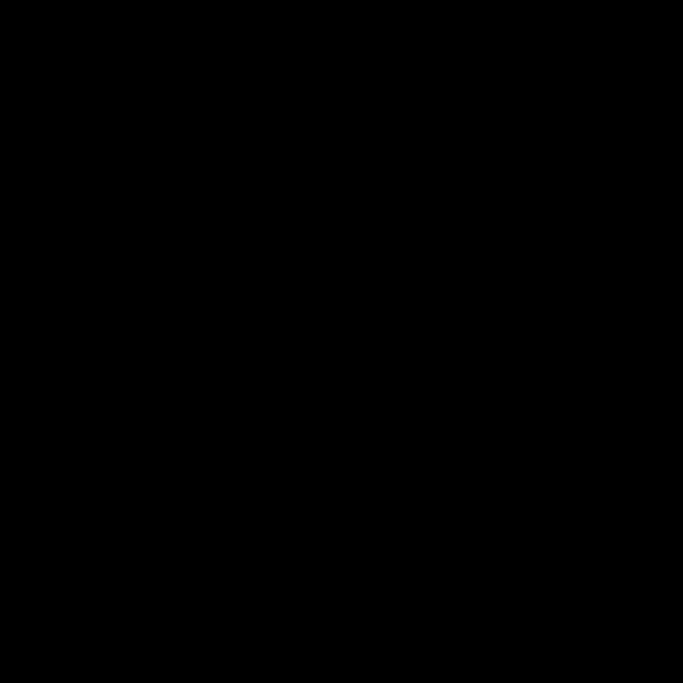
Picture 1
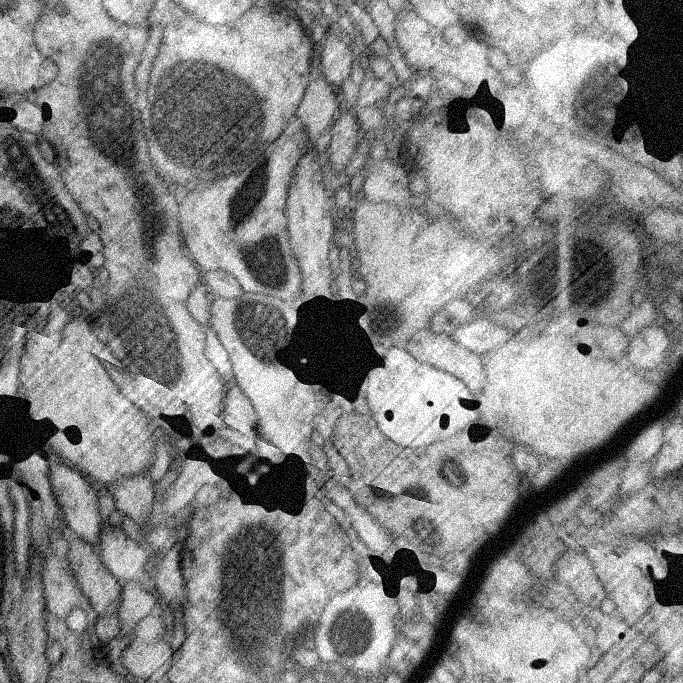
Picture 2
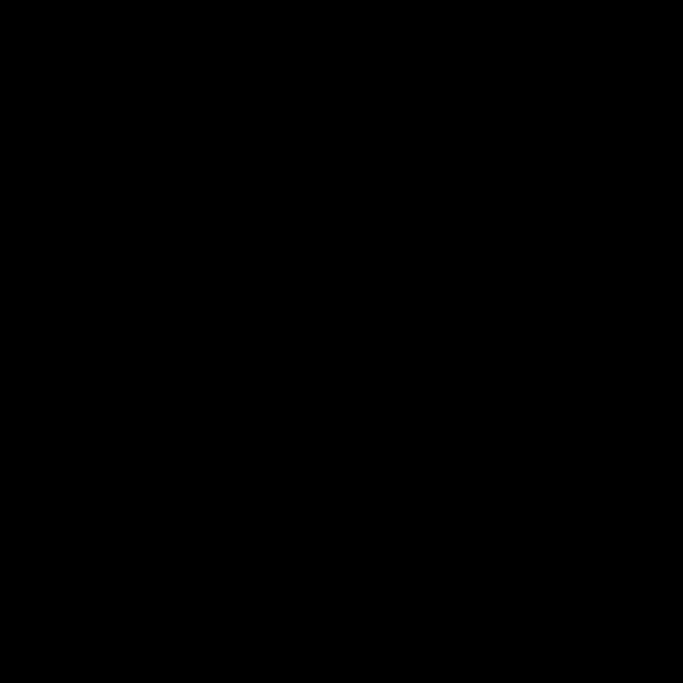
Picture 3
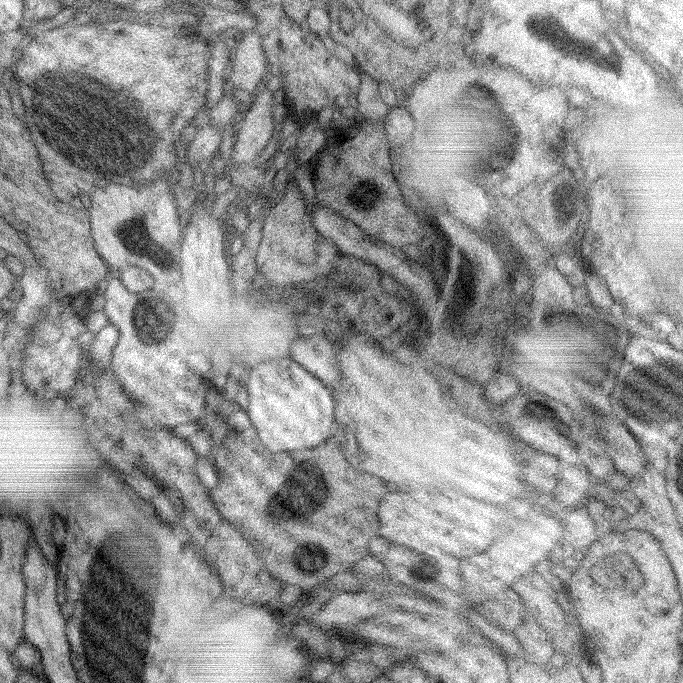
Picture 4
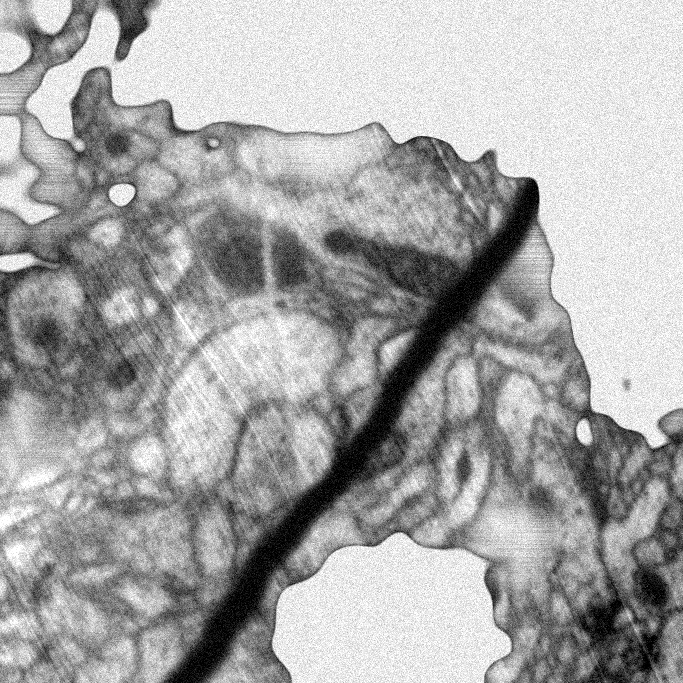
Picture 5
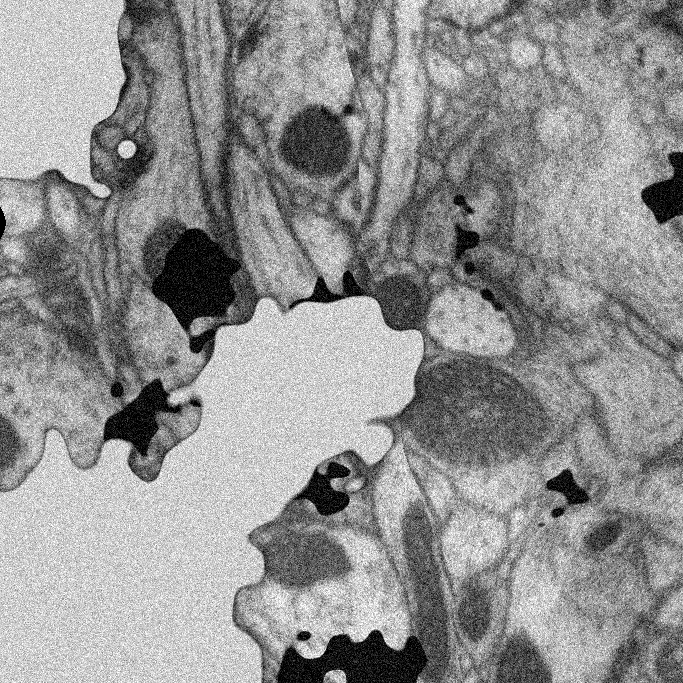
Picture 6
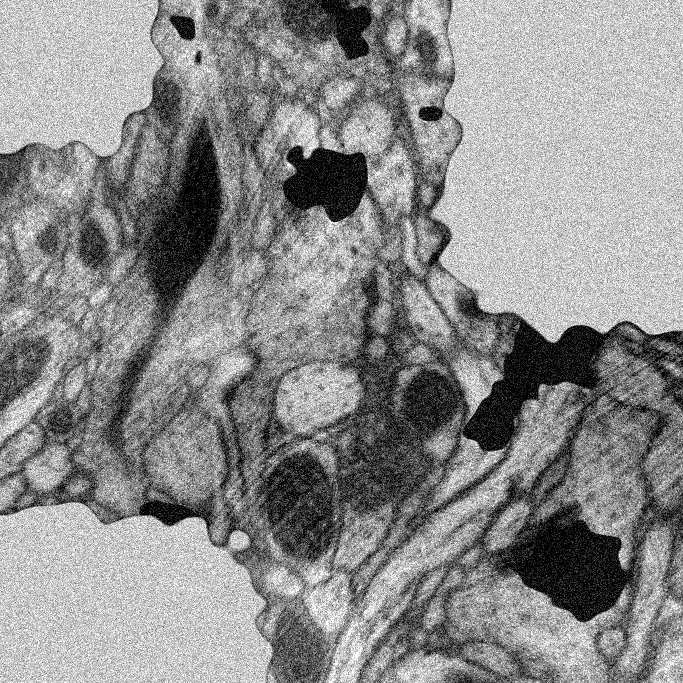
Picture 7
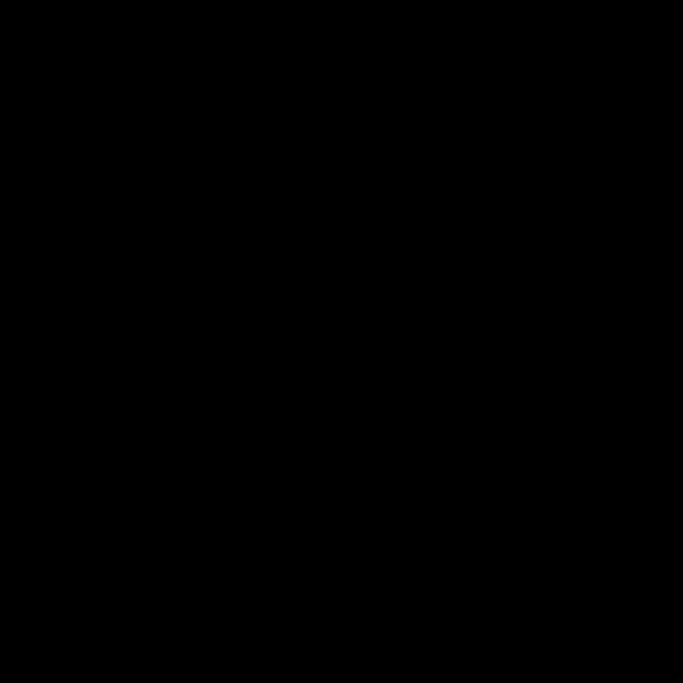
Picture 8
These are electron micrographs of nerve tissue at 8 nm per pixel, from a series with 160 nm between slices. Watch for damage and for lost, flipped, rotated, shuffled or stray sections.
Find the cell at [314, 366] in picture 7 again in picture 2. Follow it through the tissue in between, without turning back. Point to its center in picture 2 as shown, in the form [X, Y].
[411, 403]

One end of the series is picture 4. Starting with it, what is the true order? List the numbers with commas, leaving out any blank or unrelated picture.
4, 2, 5, 6, 7

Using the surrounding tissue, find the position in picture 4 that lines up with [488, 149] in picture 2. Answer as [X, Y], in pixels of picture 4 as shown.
[382, 169]

